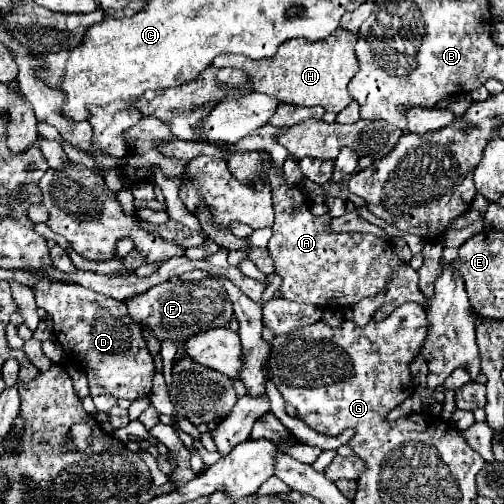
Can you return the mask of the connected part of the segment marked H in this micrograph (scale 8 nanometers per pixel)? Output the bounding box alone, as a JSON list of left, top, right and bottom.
[211,28,359,114]

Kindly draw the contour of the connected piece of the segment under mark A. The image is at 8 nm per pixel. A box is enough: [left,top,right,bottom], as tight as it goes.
[227,152,427,320]

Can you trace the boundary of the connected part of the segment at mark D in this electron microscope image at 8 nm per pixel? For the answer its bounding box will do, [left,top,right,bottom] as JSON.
[33,276,153,400]

